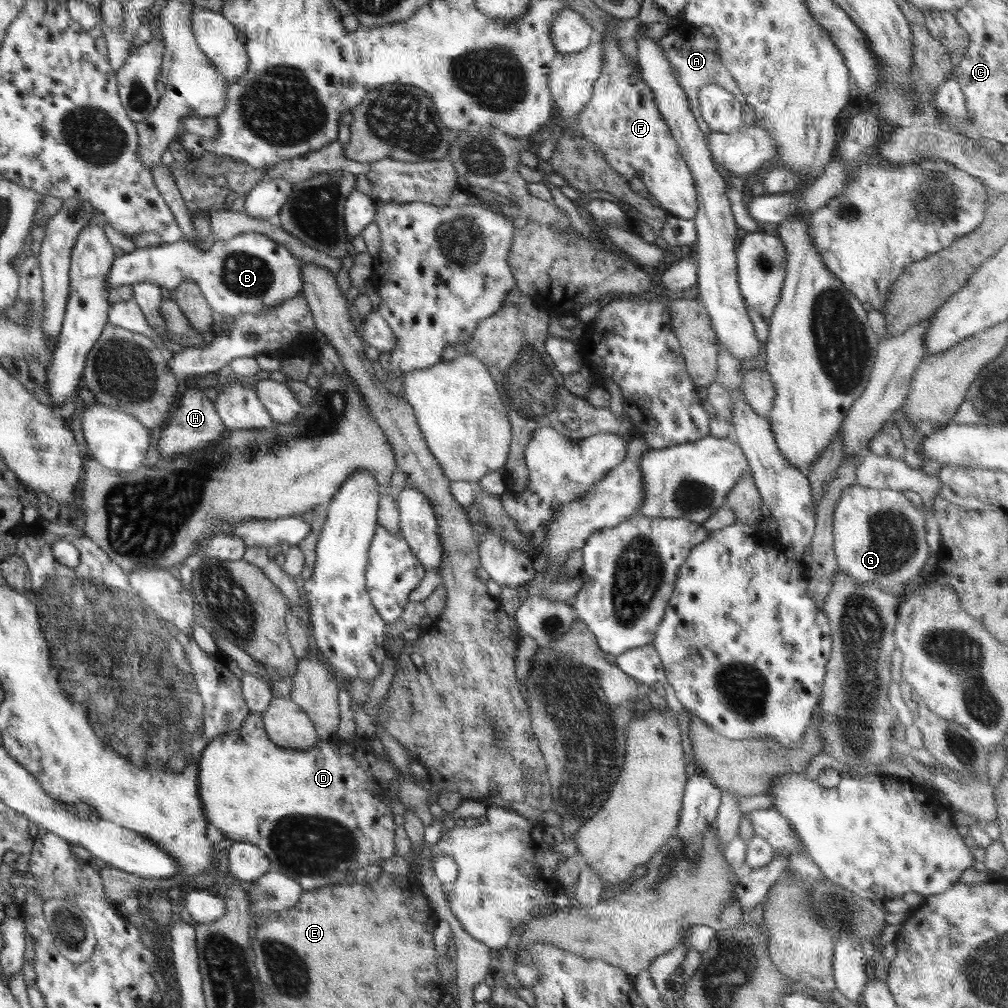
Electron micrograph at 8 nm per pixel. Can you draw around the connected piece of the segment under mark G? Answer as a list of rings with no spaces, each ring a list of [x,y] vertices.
[[[857,482],[844,490],[834,515],[833,549],[840,571],[861,583],[876,582],[880,590],[894,592],[897,586],[907,583],[910,578],[918,576],[930,556],[926,543],[926,518],[923,509],[917,508],[901,491],[874,489],[859,485]]]

